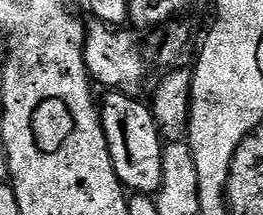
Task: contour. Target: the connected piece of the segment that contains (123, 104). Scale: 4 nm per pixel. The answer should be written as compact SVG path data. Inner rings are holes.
M110 93L105 97L107 99L103 98L100 103L100 114L116 177L127 192L157 196L164 177L164 135L154 118L153 110L147 104L145 107L141 98L132 95Z

